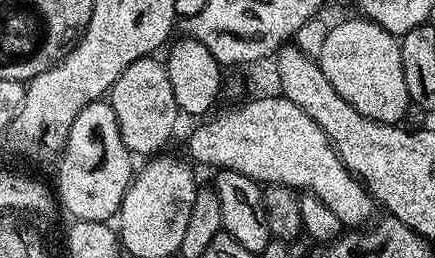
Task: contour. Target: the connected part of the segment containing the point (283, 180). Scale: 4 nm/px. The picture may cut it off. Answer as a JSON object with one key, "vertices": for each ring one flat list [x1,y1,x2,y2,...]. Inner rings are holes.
{"vertices":[[283,95,256,96,249,100,248,104,243,104,240,108,231,108,220,116,212,115,196,123,199,125,192,130,191,137,187,140,188,154,186,153,196,165,208,164,209,167,215,168,214,170,240,172,267,184,287,184,300,193,321,198,321,202,325,202,325,206,329,206,329,210,337,214,344,226,366,225,376,215,377,205,367,187,343,165,341,158,331,147,325,130,321,130,321,126,317,126,317,122,313,122,313,118,309,118,309,114,301,110,301,106,289,102]]}

